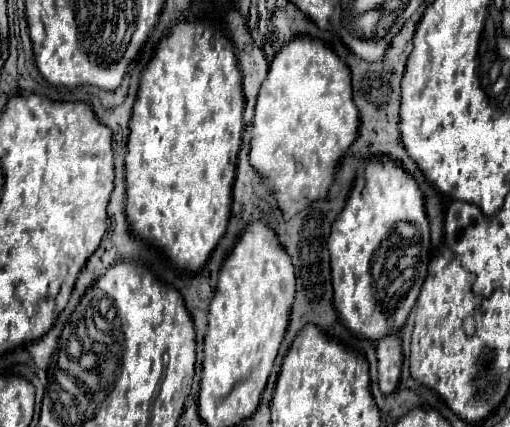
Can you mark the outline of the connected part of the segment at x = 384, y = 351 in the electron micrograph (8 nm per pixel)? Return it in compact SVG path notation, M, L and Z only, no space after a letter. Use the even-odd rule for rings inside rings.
M386 336L376 344L378 356L378 386L384 396L392 394L400 386L402 348L398 336Z

